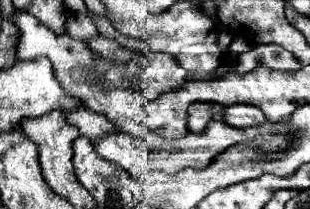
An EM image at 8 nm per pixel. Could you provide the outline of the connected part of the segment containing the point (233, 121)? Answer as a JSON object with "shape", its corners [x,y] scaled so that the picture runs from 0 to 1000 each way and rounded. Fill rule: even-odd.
{"shape":[[[745,502],[719,522],[719,579],[752,608],[803,608],[835,598],[848,579],[848,541],[823,502]]]}

